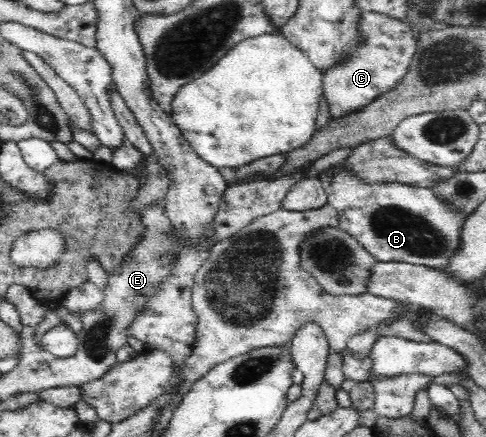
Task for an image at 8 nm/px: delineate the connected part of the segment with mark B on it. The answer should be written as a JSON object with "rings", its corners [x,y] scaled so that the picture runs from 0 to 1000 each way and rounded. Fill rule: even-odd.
{"rings":[[[695,378],[685,380],[673,394],[663,396],[656,403],[656,412],[663,426],[673,439],[675,465],[683,474],[689,474],[698,483],[698,522],[708,526],[718,540],[724,540],[776,595],[790,602],[811,602],[811,600],[833,600],[842,604],[860,604],[887,611],[889,616],[909,616],[918,618],[928,609],[928,597],[938,590],[938,584],[951,572],[951,526],[953,513],[959,510],[961,499],[965,499],[965,487],[940,476],[928,460],[912,455],[895,442],[887,430],[860,430],[860,428],[837,428],[829,421],[807,419],[807,421],[780,421],[780,423],[751,423],[730,410],[730,405],[710,396],[700,389]],[[677,403],[691,403],[685,414],[677,414]]]}

